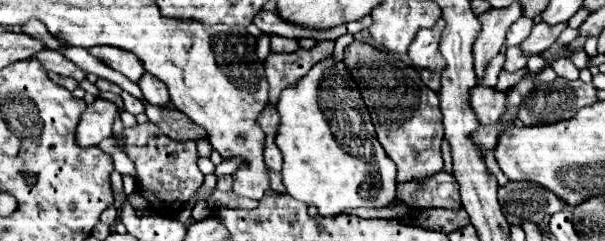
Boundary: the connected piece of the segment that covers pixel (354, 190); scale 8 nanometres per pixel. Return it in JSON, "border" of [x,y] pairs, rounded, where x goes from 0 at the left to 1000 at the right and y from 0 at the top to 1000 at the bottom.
{"border":[[[540,266],[514,274],[488,357],[474,357],[464,382],[458,432],[461,523],[455,598],[468,639],[468,763],[474,805],[524,855],[527,896],[557,896],[574,863],[593,855],[643,855],[653,830],[653,680],[640,664],[626,598],[620,598],[620,647],[600,664],[600,647],[580,647],[580,631],[554,581],[540,481],[534,481],[534,448],[527,448],[527,332],[534,332],[534,299],[540,299]]]}

